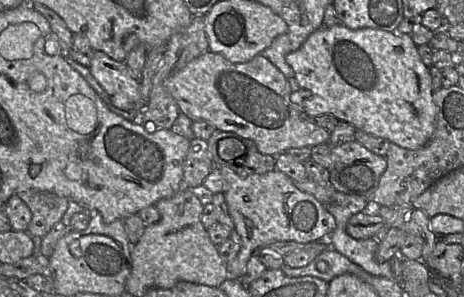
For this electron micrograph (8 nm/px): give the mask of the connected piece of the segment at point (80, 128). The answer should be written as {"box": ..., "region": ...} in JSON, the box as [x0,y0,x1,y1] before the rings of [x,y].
{"box":[65,94,97,134],"region":[[[74,94],[67,99],[65,116],[68,126],[80,134],[90,134],[97,127],[97,109],[85,95]]]}

